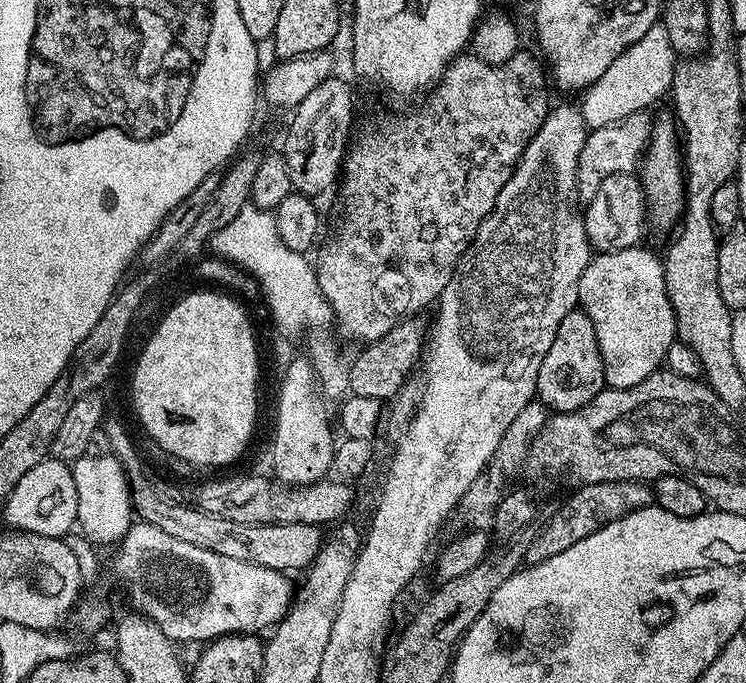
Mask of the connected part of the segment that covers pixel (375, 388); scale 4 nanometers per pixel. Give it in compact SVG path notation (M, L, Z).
M409 318L402 321L394 330L382 334L382 338L365 343L364 348L349 363L349 388L353 396L374 398L381 402L388 402L396 393L409 383L412 367L419 365L422 353L426 348L426 328L420 318Z

